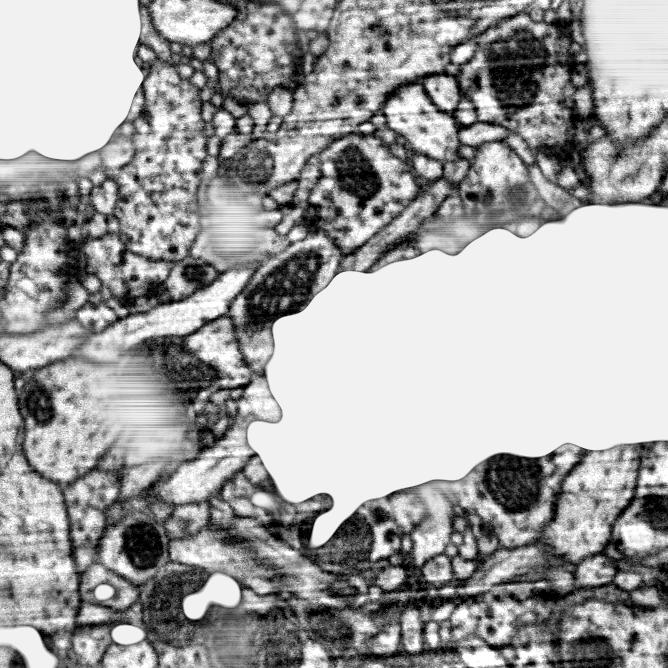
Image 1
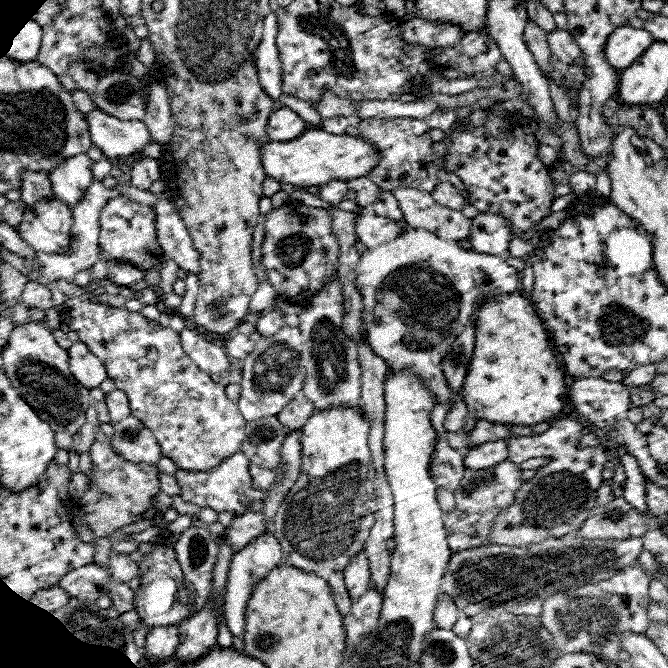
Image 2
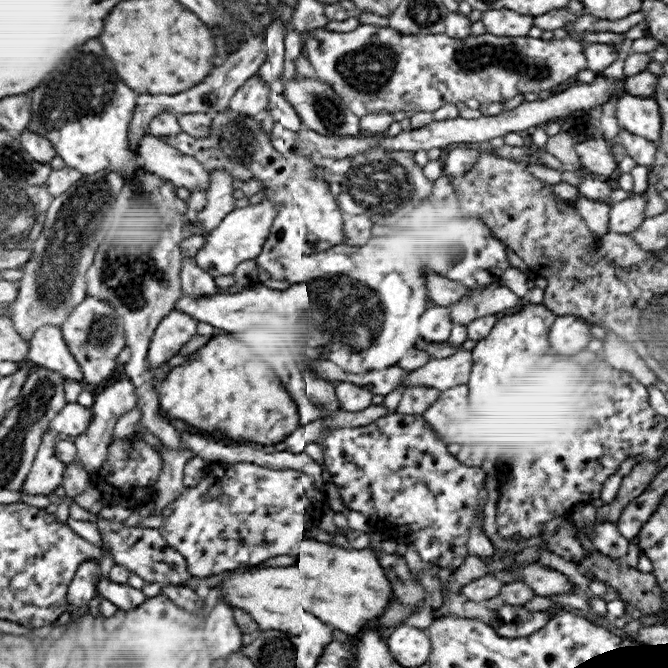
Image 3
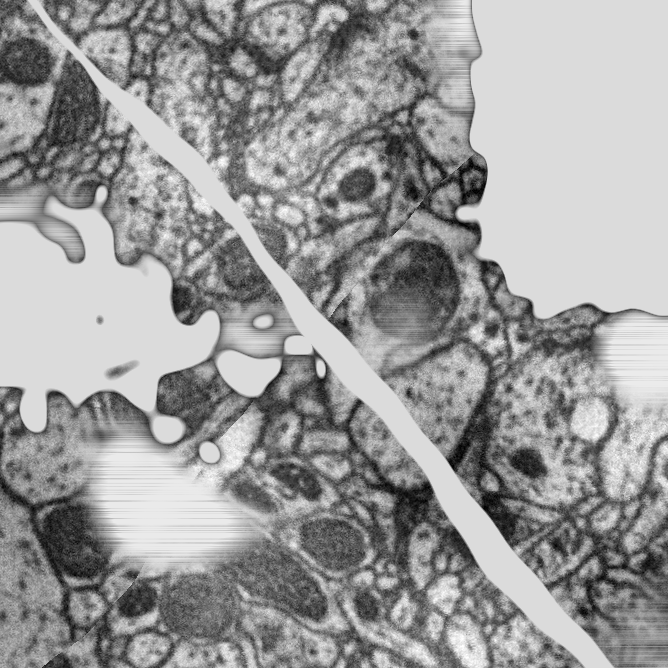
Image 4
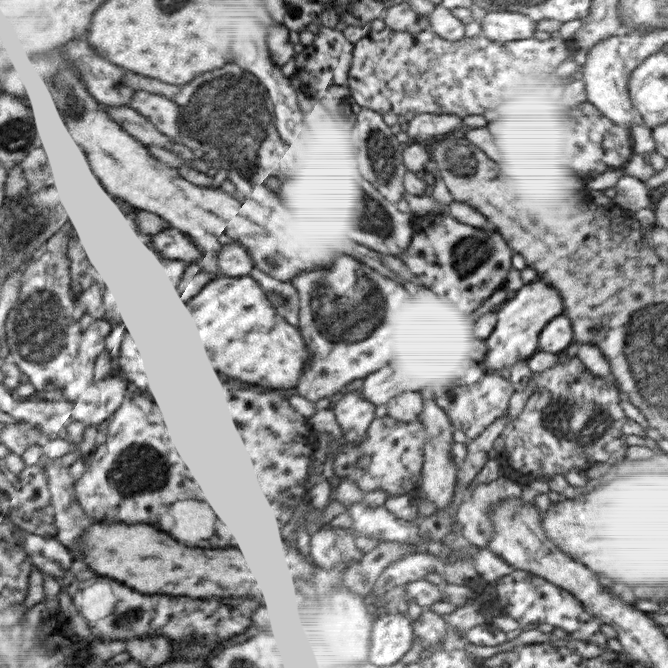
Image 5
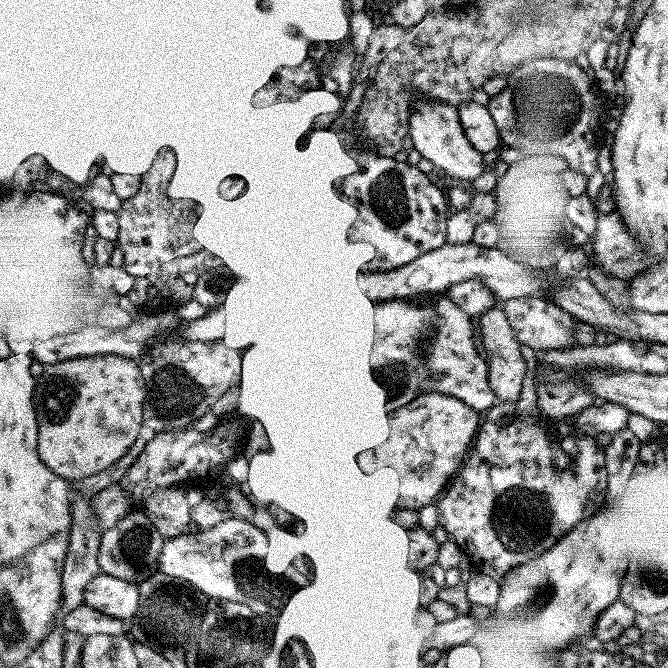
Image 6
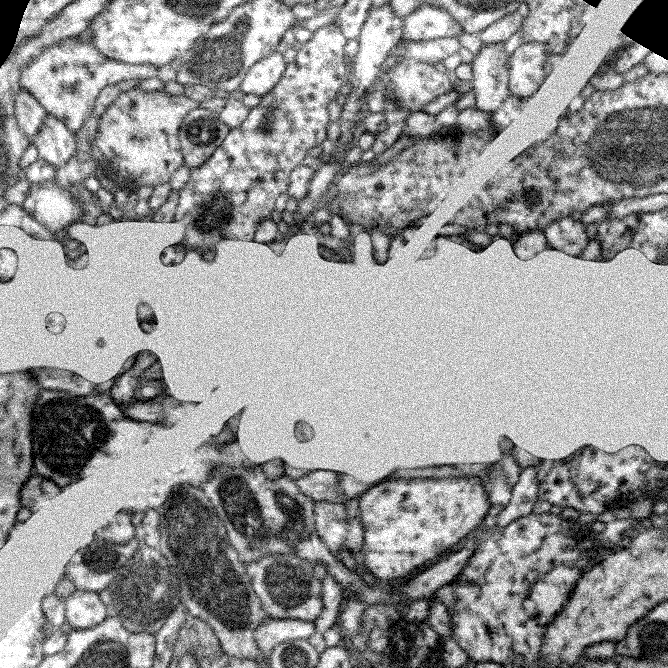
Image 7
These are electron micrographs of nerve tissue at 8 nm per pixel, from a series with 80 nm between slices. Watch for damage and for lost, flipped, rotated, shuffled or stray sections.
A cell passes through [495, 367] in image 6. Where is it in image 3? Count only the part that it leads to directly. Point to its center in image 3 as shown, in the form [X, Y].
[447, 373]

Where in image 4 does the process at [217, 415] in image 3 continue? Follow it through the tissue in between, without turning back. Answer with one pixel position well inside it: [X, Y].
[425, 412]

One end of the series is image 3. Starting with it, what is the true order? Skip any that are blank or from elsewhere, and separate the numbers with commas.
3, 7, 4, 2, 5, 1, 6

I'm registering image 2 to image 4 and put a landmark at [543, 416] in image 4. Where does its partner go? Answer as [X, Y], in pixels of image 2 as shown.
[596, 284]

